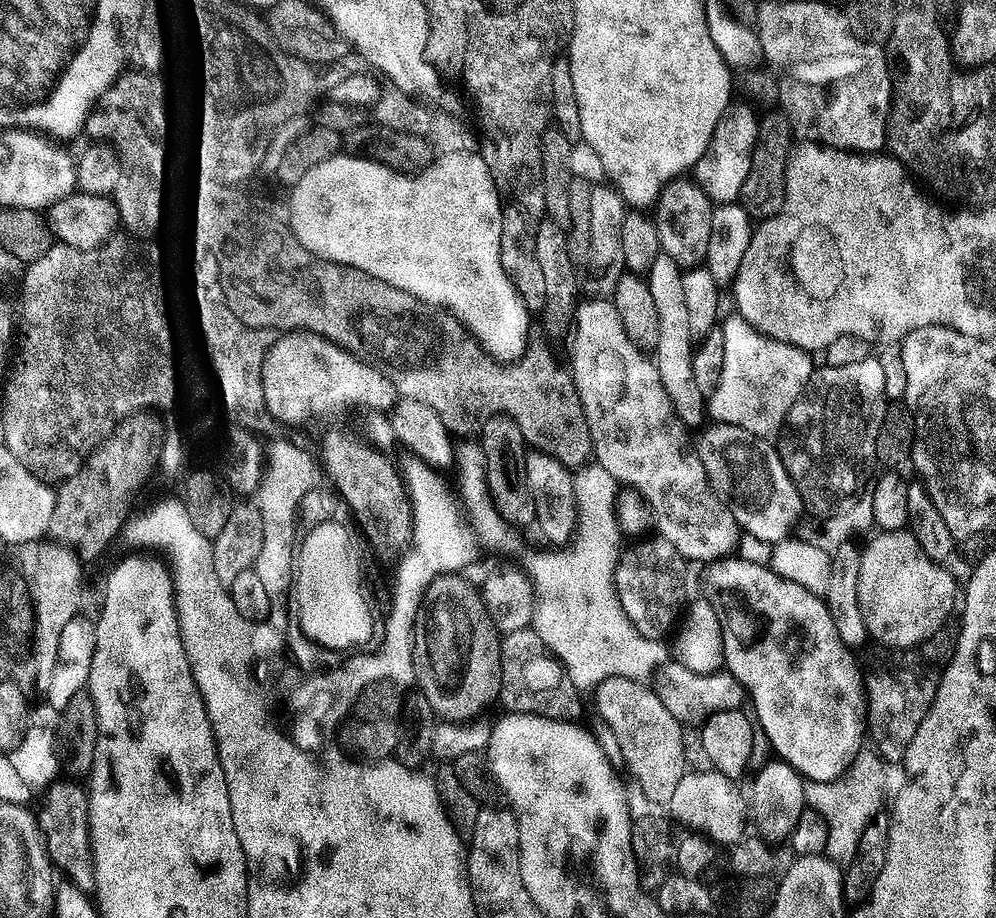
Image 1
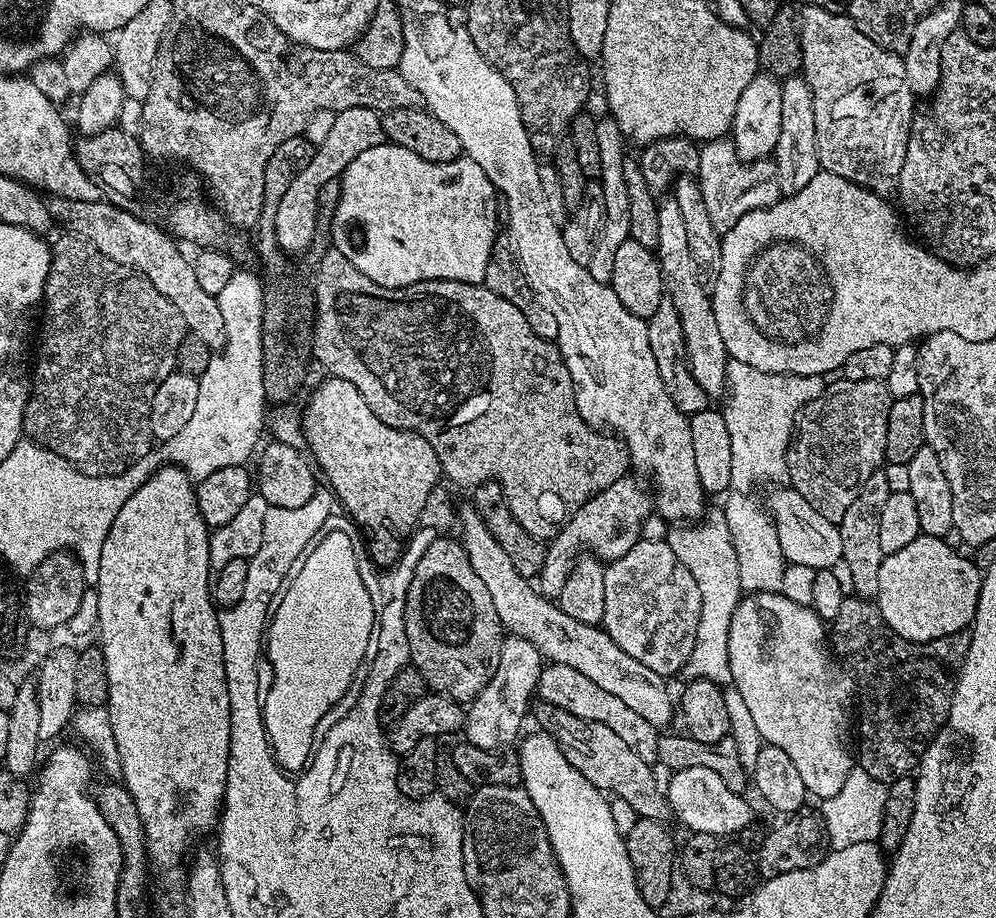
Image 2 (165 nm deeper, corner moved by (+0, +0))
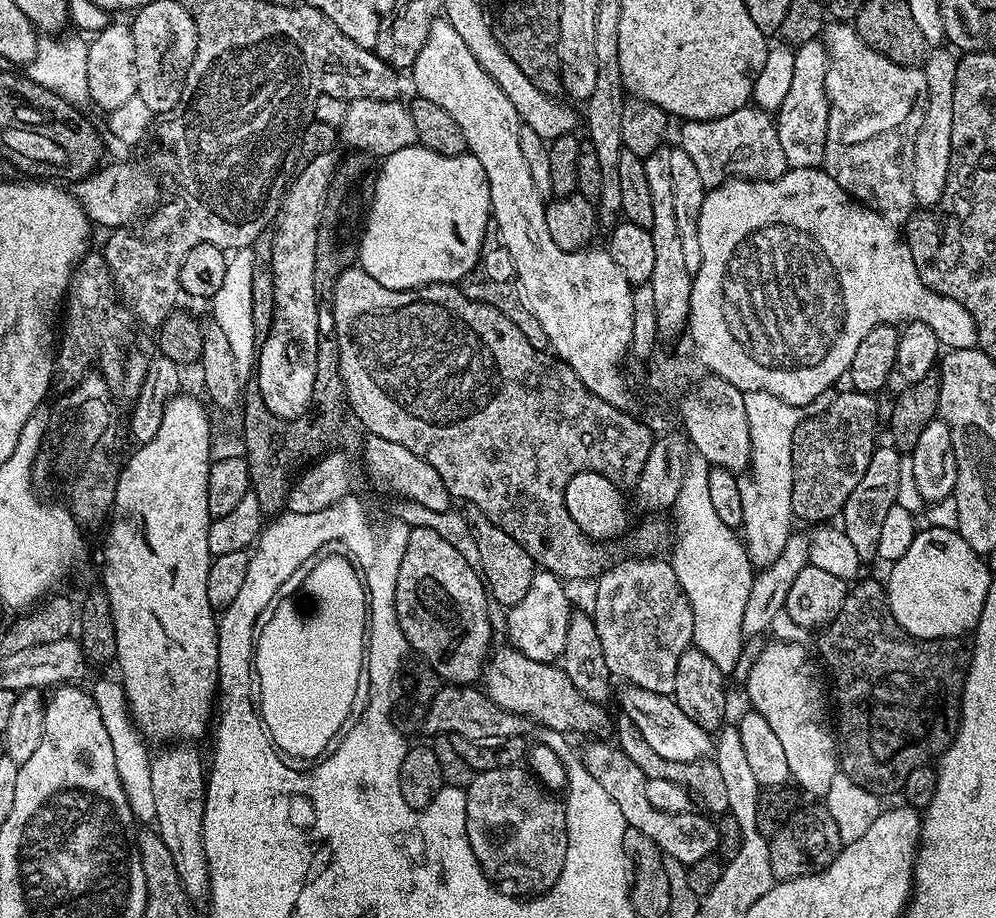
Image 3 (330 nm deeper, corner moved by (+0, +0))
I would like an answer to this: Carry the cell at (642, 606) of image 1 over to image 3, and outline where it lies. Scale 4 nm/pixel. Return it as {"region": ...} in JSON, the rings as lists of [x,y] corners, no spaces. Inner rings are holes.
{"region":[[[633,557],[617,561],[596,582],[596,598],[592,617],[598,638],[602,643],[603,657],[613,677],[651,693],[672,695],[677,678],[678,659],[693,643],[694,616],[685,592],[669,561],[657,557]]]}

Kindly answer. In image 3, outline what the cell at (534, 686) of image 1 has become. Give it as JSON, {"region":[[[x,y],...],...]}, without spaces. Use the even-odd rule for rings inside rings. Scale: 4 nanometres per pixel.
{"region":[[[600,738],[593,740],[596,741],[586,745],[584,752],[582,751],[584,765],[602,785],[602,790],[606,790],[610,798],[614,798],[618,810],[622,810],[622,818],[627,827],[642,830],[642,834],[646,834],[650,842],[657,844],[665,856],[674,858],[686,866],[702,862],[702,858],[713,855],[719,849],[722,837],[711,815],[701,814],[699,811],[696,813],[696,810],[663,812],[655,809],[646,796],[649,779],[642,774],[642,770],[638,770],[637,764],[630,762],[630,758],[626,758],[626,754],[615,743],[603,744]]]}

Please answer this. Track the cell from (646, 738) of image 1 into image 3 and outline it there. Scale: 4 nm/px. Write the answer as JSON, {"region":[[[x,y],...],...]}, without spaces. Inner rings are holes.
{"region":[[[511,646],[498,648],[489,655],[482,673],[482,691],[495,704],[514,714],[522,714],[537,725],[553,728],[565,734],[600,734],[607,726],[608,716],[604,713],[605,709],[583,696],[574,686],[574,682],[566,678],[563,667],[555,663],[534,662]]]}

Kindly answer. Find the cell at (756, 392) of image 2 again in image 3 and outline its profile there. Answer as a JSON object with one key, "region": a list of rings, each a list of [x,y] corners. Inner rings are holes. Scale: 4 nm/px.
{"region":[[[765,392],[744,393],[746,422],[750,422],[750,471],[739,481],[742,494],[742,539],[744,549],[752,559],[753,569],[770,566],[794,535],[792,514],[792,487],[794,466],[792,465],[792,439],[794,430],[802,419],[801,409],[782,402],[774,394]]]}

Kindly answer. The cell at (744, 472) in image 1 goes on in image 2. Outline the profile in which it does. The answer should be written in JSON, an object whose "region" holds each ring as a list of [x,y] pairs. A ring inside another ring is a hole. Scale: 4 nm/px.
{"region":[[[780,486],[769,500],[766,500],[766,511],[776,526],[778,542],[782,544],[782,554],[788,564],[808,566],[815,570],[832,570],[842,561],[842,538],[837,525],[832,524],[794,486]]]}

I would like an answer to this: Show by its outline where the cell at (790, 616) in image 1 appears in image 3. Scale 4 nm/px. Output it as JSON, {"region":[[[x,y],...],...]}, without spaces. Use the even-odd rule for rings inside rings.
{"region":[[[765,643],[760,656],[753,662],[746,687],[748,687],[748,700],[752,703],[749,705],[762,718],[766,718],[766,722],[770,722],[770,730],[774,730],[778,742],[782,742],[788,774],[794,784],[796,780],[795,787],[801,793],[809,792],[812,796],[824,798],[830,790],[831,780],[838,773],[838,740],[830,723],[829,701],[828,704],[824,701],[824,688],[820,685],[820,676],[816,673],[807,650],[800,644]]]}

